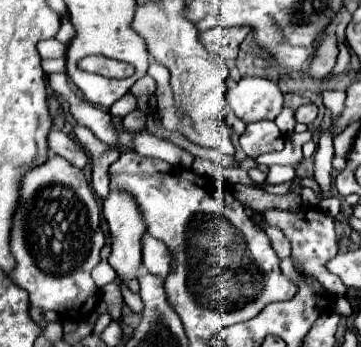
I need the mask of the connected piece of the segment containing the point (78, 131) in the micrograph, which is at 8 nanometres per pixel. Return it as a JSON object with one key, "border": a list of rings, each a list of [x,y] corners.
{"border":[[[75,125],[75,137],[91,153],[91,165],[93,165],[91,185],[93,185],[95,193],[101,199],[105,199],[109,195],[109,165],[115,163],[121,153],[119,153],[117,147],[111,147],[107,143],[101,143],[91,133],[91,129],[87,129],[83,125]]]}

